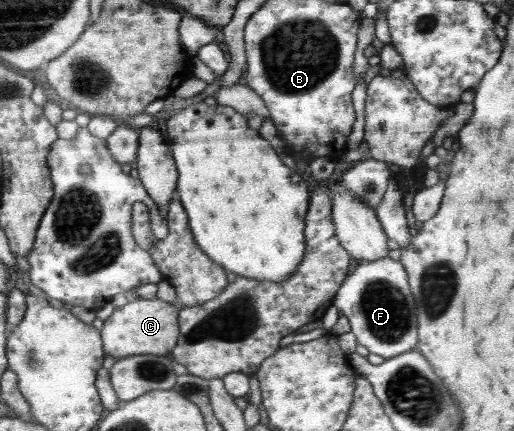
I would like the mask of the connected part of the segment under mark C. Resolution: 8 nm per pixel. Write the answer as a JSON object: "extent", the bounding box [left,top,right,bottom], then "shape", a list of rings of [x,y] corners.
{"extent":[101,299,181,359],"shape":[[[135,299],[122,307],[117,307],[101,328],[103,344],[107,356],[115,359],[131,355],[169,355],[178,344],[181,328],[178,316],[181,309],[177,305],[158,299]]]}

